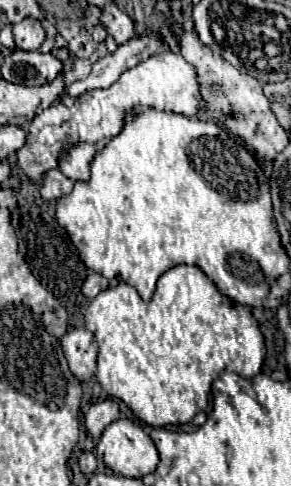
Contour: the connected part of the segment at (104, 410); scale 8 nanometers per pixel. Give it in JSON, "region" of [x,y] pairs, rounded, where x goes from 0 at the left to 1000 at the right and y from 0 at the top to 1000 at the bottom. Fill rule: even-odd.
{"region":[[[361,821],[361,825],[313,833],[313,842],[292,854],[292,883],[313,895],[313,903],[333,912],[354,883],[395,862],[409,862],[409,837],[402,837],[395,825]]]}

